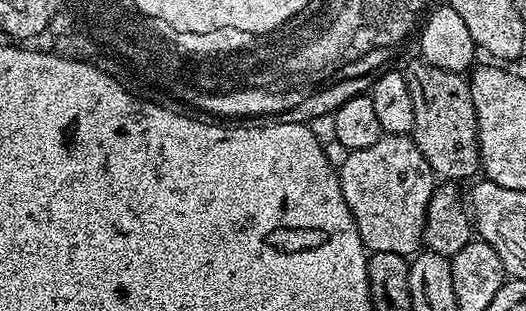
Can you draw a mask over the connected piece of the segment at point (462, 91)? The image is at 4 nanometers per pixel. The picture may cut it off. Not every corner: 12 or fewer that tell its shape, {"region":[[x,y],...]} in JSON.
{"region":[[406,67],[411,138],[437,180],[471,180],[480,146],[468,79]]}

